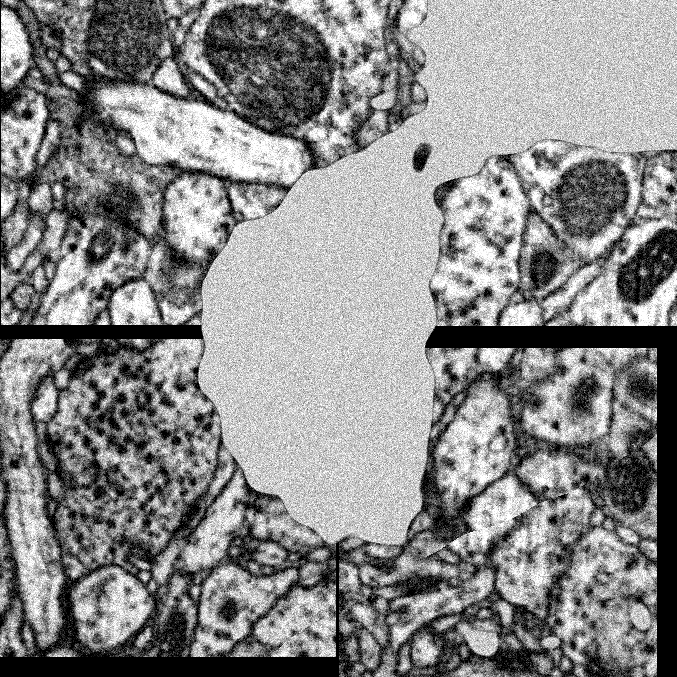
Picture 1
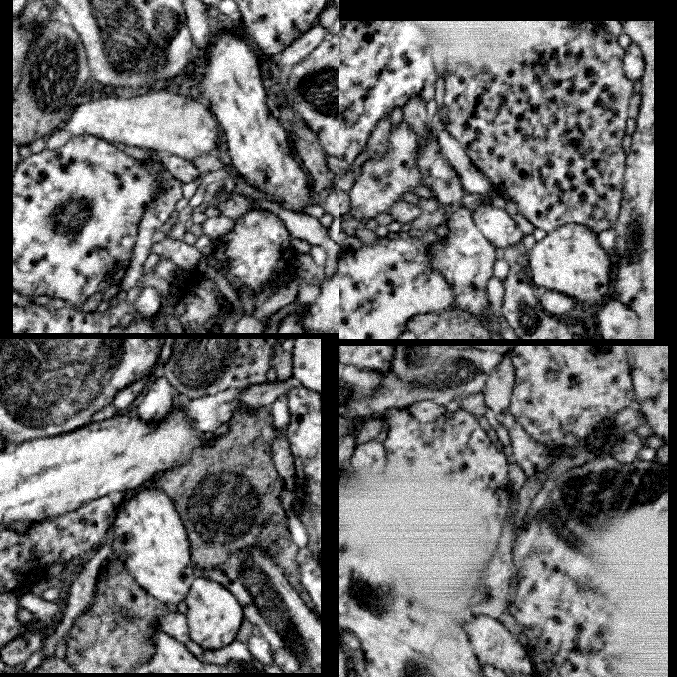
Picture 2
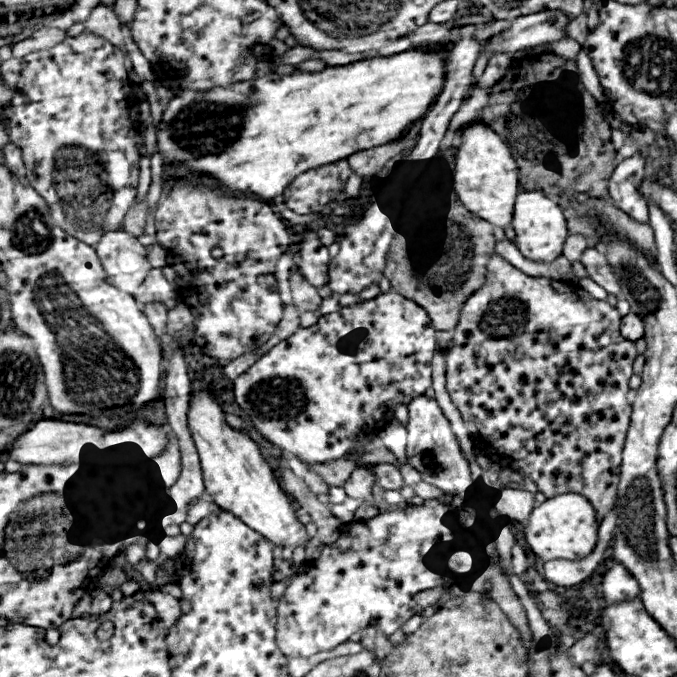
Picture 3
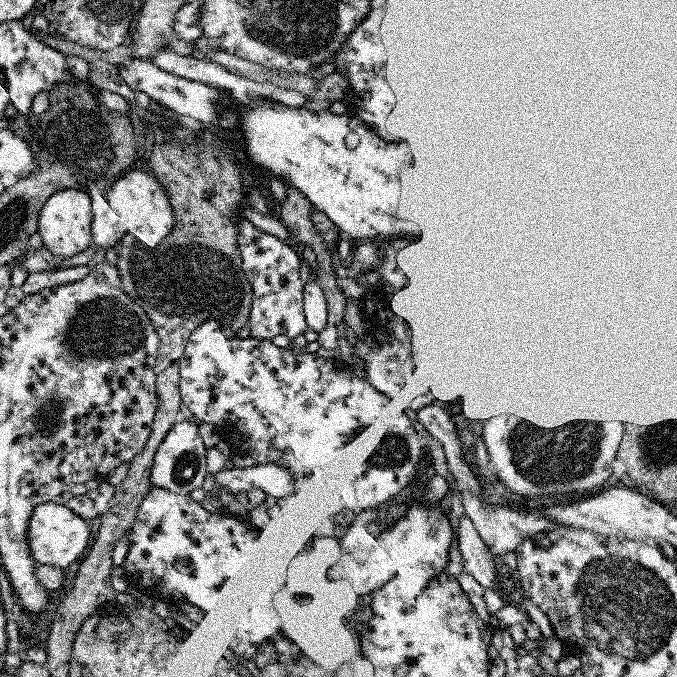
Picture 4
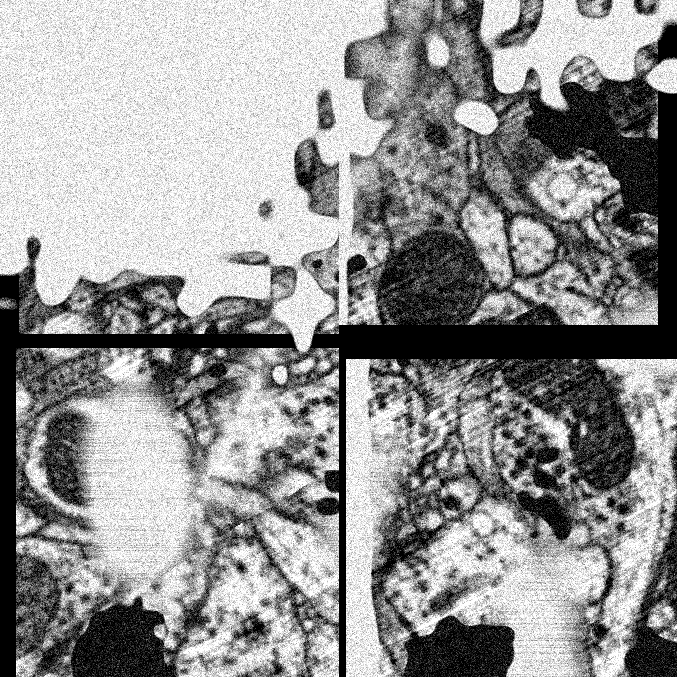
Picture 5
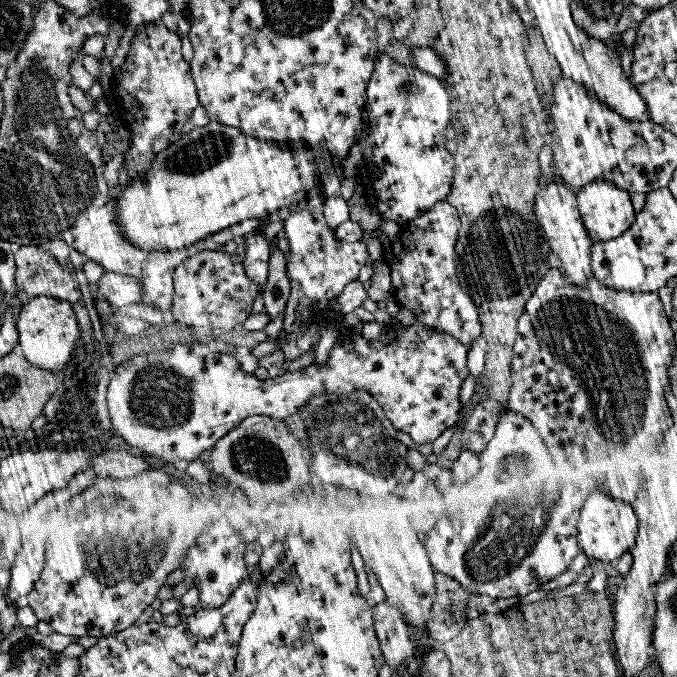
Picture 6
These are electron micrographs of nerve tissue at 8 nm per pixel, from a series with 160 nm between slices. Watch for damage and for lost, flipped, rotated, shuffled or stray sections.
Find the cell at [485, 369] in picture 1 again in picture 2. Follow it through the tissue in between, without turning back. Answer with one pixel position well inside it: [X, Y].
[492, 645]

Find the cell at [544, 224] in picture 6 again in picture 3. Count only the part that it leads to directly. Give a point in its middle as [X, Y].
[485, 177]

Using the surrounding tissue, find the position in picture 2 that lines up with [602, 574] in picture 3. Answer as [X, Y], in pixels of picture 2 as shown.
[593, 309]

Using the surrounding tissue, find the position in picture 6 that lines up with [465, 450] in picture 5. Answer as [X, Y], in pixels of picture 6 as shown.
[490, 409]

